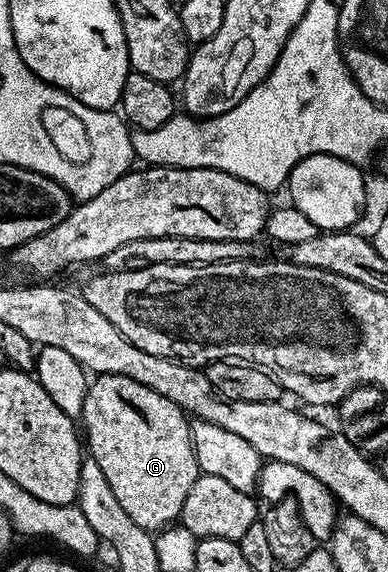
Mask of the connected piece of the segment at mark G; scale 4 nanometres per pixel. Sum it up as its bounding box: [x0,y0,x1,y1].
[80,375,200,533]

